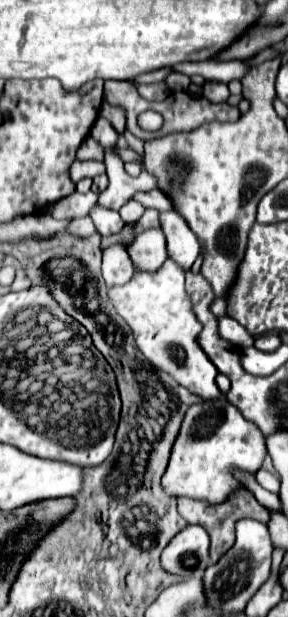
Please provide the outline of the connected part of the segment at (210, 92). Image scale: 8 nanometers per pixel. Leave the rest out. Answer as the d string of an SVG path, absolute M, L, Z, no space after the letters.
M205 82L203 84L203 94L211 100L211 102L225 102L229 96L227 84L223 82Z

